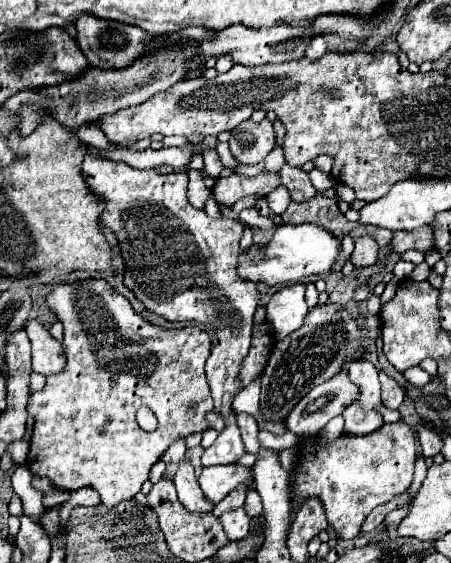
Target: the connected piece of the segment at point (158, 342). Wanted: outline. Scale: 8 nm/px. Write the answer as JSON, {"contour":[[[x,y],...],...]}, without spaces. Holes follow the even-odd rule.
{"contour":[[[103,279],[57,285],[47,297],[47,305],[65,327],[63,349],[67,367],[59,375],[47,377],[45,389],[31,395],[29,415],[35,417],[35,425],[27,467],[35,477],[49,479],[61,491],[93,487],[107,507],[115,507],[141,491],[149,469],[171,443],[209,429],[205,415],[213,411],[213,397],[205,379],[205,361],[211,353],[211,337],[199,327],[165,329],[151,325],[133,311],[127,297]],[[141,405],[157,415],[159,425],[153,433],[145,433],[137,425],[135,413]]]}

